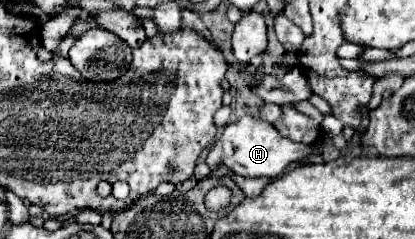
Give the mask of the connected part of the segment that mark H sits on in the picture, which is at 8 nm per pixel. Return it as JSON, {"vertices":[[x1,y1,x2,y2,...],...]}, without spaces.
{"vertices":[[244,116,232,124,226,126,224,134,220,136,220,140,214,144,214,148,208,152,206,156,206,164,210,166,212,172,216,172,218,168,226,166,228,170,232,170,238,176,248,176,248,178,278,178,290,164,304,160,310,154,318,154,320,148,314,144,312,148,306,144,296,144,290,142,288,138,280,136,278,130,256,118,256,116]]}

